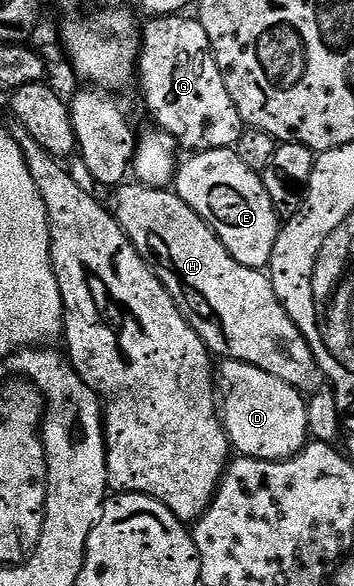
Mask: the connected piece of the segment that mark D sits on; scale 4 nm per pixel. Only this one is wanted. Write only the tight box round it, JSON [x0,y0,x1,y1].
[216,359,311,461]

